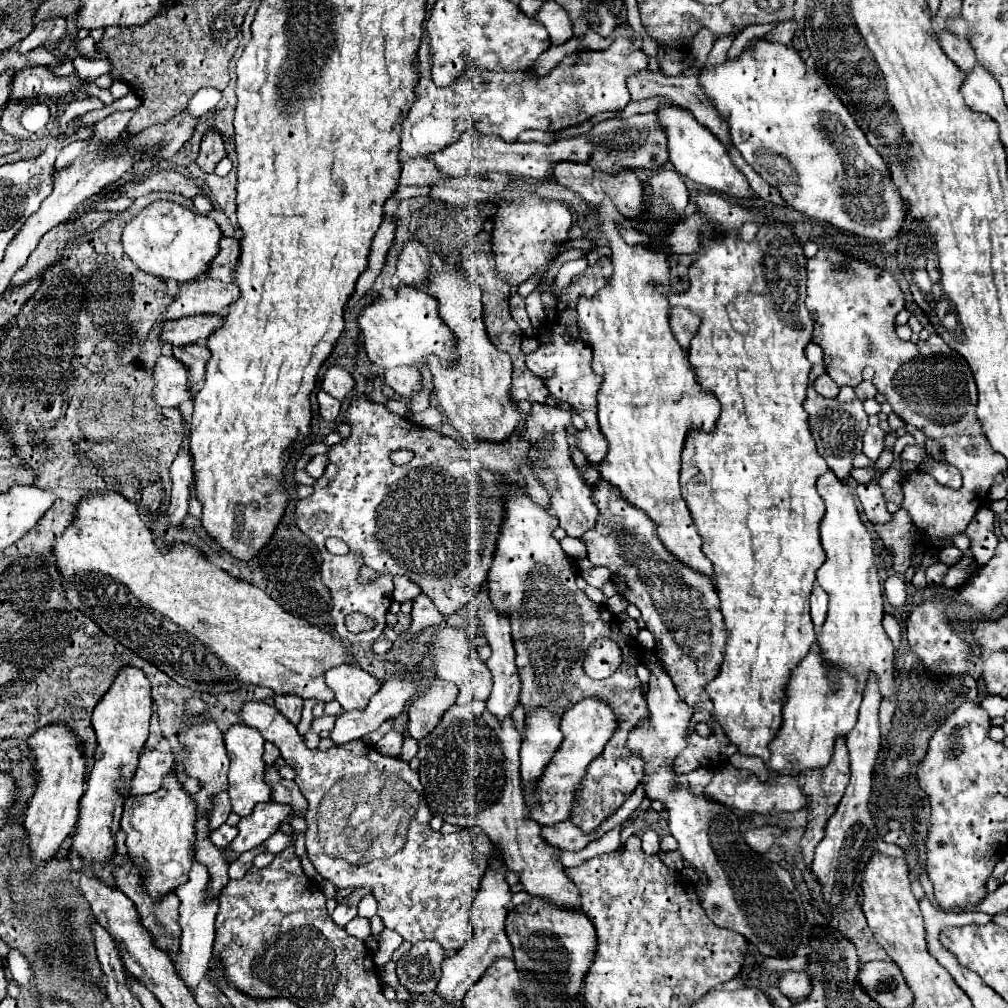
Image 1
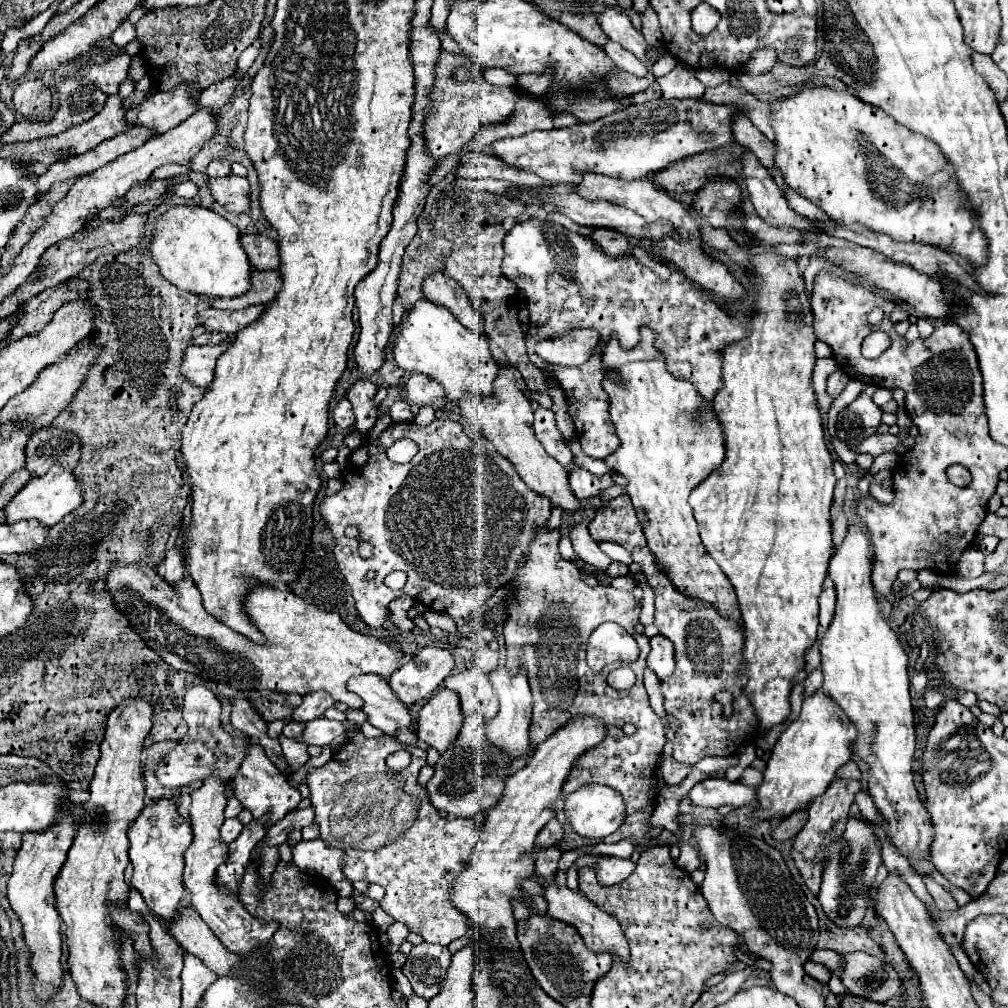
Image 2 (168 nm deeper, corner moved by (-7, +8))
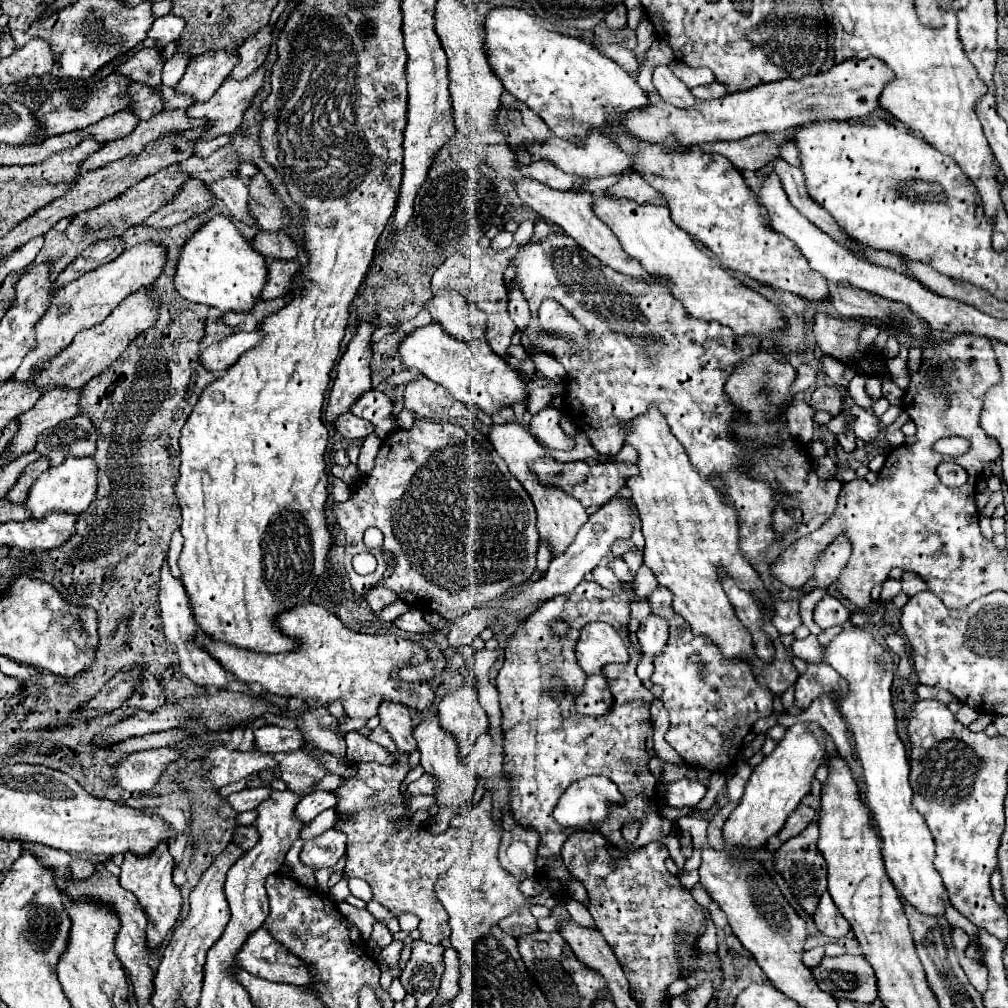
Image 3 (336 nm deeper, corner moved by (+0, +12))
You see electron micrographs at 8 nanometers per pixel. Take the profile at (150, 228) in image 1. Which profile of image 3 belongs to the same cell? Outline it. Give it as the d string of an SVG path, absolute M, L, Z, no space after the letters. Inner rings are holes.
M213 216L197 232L193 232L179 250L175 268L175 288L181 298L215 306L221 312L245 312L259 300L261 288L267 280L265 258L251 248L227 216Z

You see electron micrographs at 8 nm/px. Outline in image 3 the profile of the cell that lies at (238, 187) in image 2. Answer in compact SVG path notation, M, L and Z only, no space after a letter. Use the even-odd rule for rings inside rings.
M261 172L249 178L247 190L249 190L247 208L259 230L273 232L283 228L289 222L289 216L285 214L283 206L273 196L273 190L269 188L269 182L265 180Z

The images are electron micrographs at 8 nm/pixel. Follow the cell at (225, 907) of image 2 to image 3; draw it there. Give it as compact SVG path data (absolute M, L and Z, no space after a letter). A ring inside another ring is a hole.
M263 926L247 936L245 944L235 956L235 962L253 976L271 982L285 982L295 986L311 984L307 966L289 954L279 942L275 942Z

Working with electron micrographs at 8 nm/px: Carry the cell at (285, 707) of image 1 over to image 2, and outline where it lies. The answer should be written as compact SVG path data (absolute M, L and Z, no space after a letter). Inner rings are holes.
M310 692L308 696L304 696L304 702L294 710L292 720L310 722L314 718L320 718L332 706L334 706L334 700L328 692Z

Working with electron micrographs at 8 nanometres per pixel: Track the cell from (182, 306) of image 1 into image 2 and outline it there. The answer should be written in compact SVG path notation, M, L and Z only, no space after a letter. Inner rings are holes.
M254 270L252 272L252 290L238 298L214 300L216 308L222 310L244 310L254 304L270 304L276 298L276 292L282 288L282 278L272 270ZM222 304L222 306L220 306Z

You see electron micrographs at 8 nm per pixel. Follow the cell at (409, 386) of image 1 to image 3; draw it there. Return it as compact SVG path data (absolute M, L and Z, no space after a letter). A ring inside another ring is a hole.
M421 374L407 384L403 400L407 410L413 410L419 418L433 422L449 422L469 414L469 408L465 404L449 396L449 392L441 384Z

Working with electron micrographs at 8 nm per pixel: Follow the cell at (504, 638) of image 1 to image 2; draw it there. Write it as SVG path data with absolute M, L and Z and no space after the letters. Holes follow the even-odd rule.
M498 666L490 674L490 682L498 696L498 714L486 724L486 740L498 746L512 760L522 758L530 750L528 728L530 728L530 718L532 718L532 692L528 686L528 678L524 672L520 672L518 676L508 676L508 670L504 666Z

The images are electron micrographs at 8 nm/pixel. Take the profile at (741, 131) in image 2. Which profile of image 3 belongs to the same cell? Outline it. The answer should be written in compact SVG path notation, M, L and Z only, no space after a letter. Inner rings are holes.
M781 156L773 158L771 162L775 174L781 178L781 184L785 188L785 194L789 196L789 202L805 216L809 218L817 228L821 228L823 232L829 232L829 236L833 236L837 242L841 242L843 246L847 246L847 234L837 226L837 222L819 206L815 204L807 190L805 190L805 178L803 178L803 172L801 168L797 166L791 166L787 164Z

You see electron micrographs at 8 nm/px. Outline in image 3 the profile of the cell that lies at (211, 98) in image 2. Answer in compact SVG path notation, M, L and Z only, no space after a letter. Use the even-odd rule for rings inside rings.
M265 26L239 48L237 64L233 66L233 70L229 72L227 78L243 80L263 64L267 52L269 52L269 44L271 44L271 32L273 32L273 28Z

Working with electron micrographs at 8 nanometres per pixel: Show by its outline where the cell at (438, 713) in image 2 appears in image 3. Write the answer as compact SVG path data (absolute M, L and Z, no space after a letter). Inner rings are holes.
M437 714L427 716L425 720L419 722L419 726L415 726L415 740L417 746L421 750L421 766L425 768L427 774L433 774L439 780L439 790L437 790L437 804L443 806L463 806L465 802L471 800L471 794L477 786L477 776L473 776L473 772L459 760L459 752L457 752L457 740L453 740L453 736L449 736L449 732L441 730L441 724L437 720Z

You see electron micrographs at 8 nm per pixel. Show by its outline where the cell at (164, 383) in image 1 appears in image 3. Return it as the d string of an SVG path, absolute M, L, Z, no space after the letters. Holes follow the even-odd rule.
M233 332L233 336L227 336L225 340L219 340L217 344L211 344L209 348L201 350L199 362L207 372L213 372L215 376L221 376L231 364L237 362L237 358L257 346L261 342L261 334L255 332Z

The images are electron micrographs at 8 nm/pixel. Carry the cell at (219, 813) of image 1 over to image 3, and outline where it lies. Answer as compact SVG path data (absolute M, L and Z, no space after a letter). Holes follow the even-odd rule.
M245 788L241 792L235 792L235 794L229 794L227 796L227 802L233 810L237 812L245 812L245 810L253 810L261 800L269 798L271 790L269 788Z

